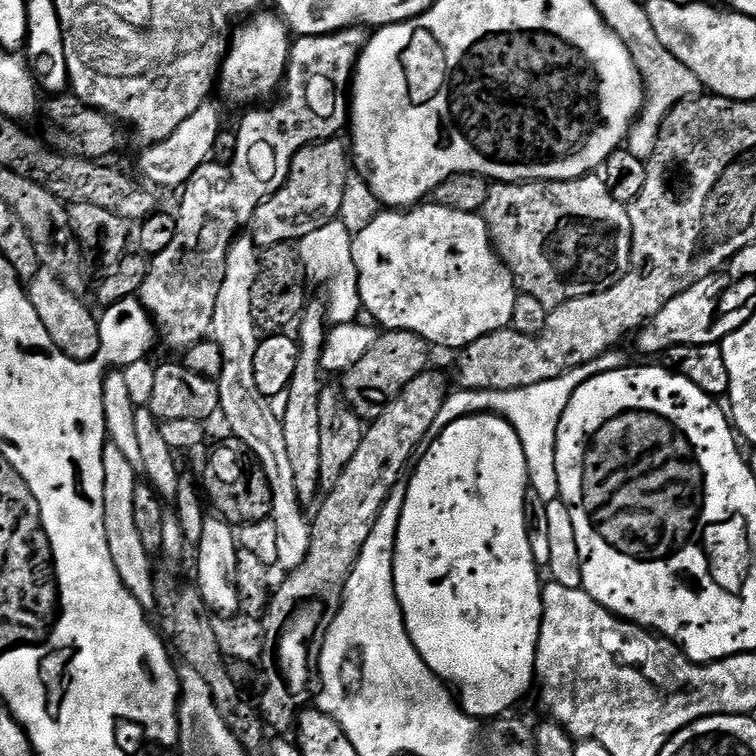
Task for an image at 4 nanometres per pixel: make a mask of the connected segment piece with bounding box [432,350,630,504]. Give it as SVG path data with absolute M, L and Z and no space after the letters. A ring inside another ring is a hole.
M613 350L602 353L596 360L578 366L558 378L550 378L550 382L538 382L538 386L522 386L522 390L470 390L460 388L449 391L444 399L442 410L438 410L438 418L432 427L433 433L439 434L450 426L450 422L458 422L467 416L491 414L500 416L518 434L518 442L522 442L522 454L526 454L526 470L528 471L528 487L538 494L545 504L560 499L558 490L558 462L556 461L556 439L558 438L558 422L562 422L562 414L566 414L566 406L570 406L570 398L574 398L574 390L582 386L590 378L598 374L613 372L619 368L629 367L630 360L624 350Z

